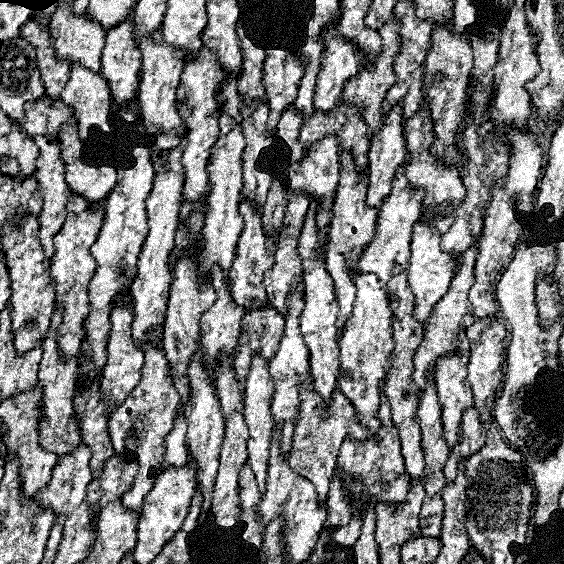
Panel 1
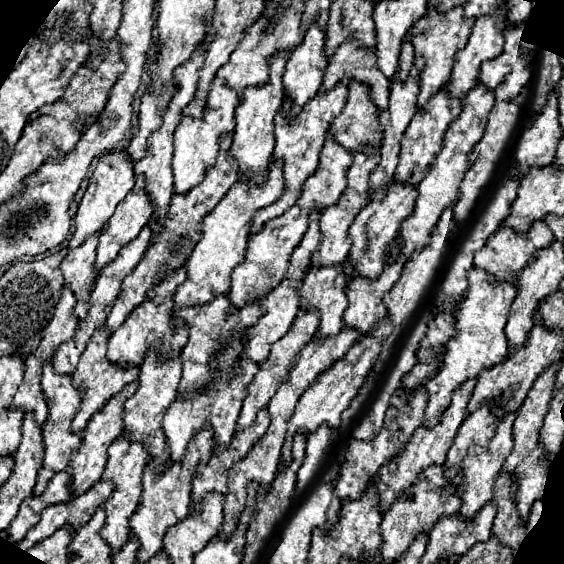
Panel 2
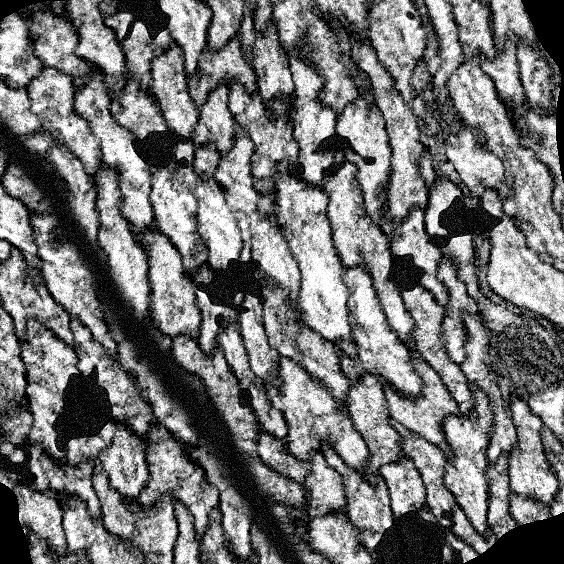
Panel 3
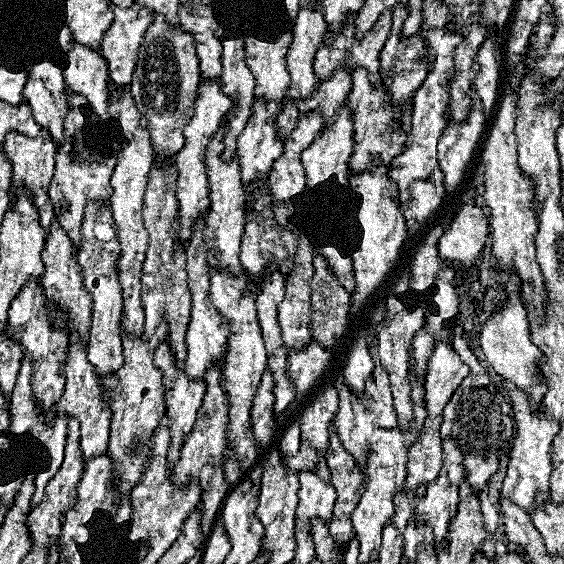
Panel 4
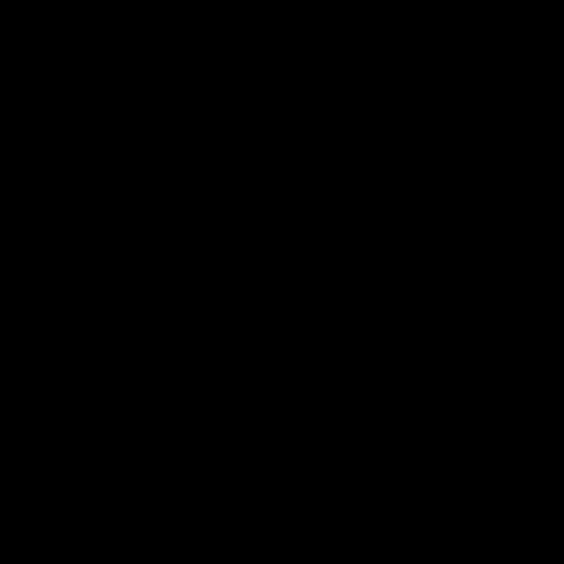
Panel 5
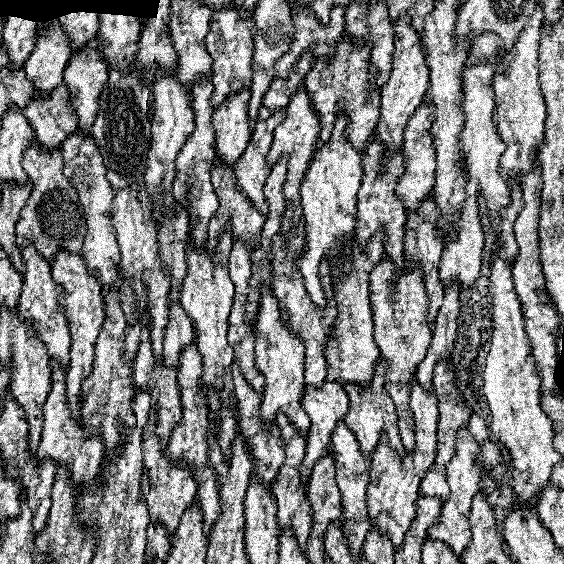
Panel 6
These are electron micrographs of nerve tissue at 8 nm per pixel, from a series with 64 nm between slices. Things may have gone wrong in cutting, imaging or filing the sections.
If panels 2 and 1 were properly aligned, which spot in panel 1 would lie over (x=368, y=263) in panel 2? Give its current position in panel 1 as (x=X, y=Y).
(x=244, y=273)

